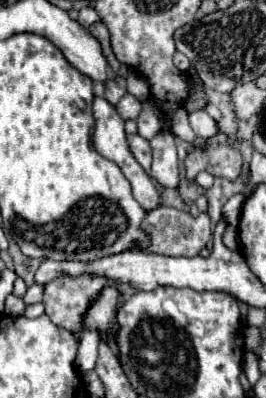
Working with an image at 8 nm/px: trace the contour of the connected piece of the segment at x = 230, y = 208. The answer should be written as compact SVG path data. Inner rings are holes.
M238 193L238 195L234 195L232 199L228 199L226 201L226 205L222 207L222 219L228 223L228 225L238 225L238 221L240 221L240 213L242 213L242 205L244 205L244 195L242 193Z

